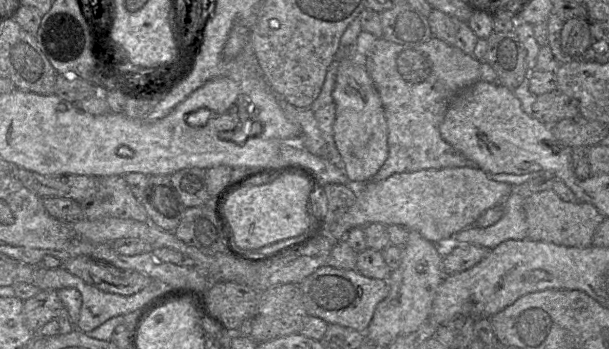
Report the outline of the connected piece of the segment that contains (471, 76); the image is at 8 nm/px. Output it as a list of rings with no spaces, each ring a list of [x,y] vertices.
[[[382,37],[368,52],[364,65],[379,93],[388,128],[388,157],[370,181],[379,182],[393,174],[420,170],[477,167],[442,138],[439,126],[454,97],[480,80],[478,60],[435,37],[419,45],[399,45]]]

